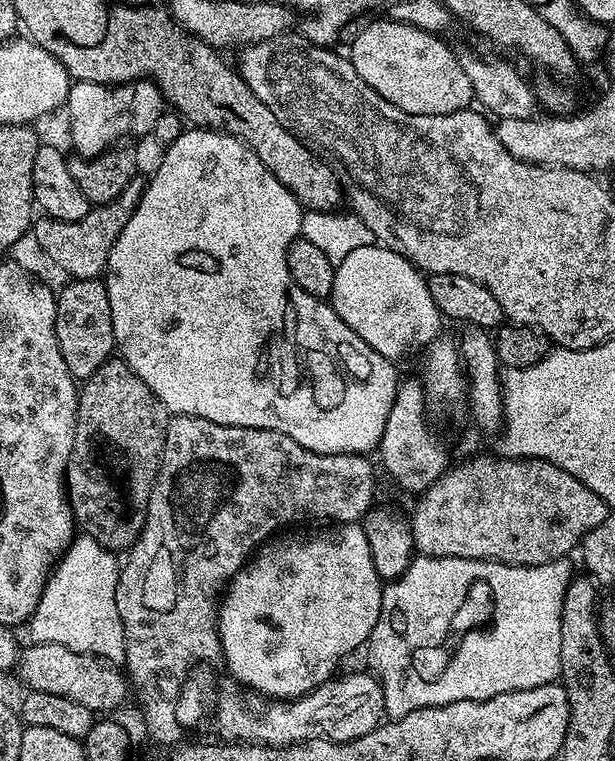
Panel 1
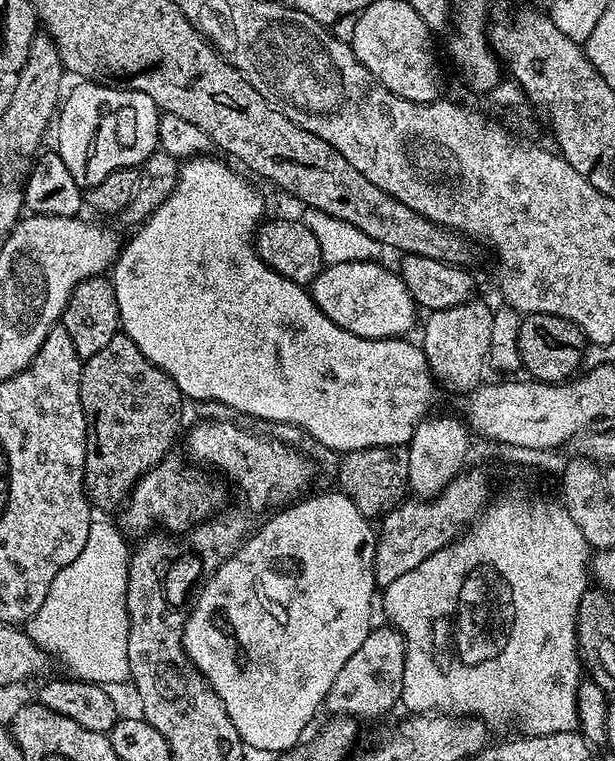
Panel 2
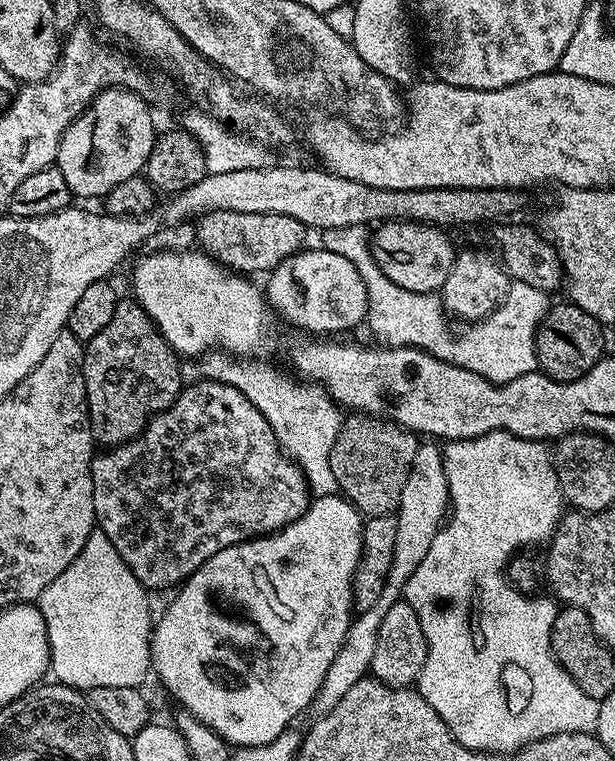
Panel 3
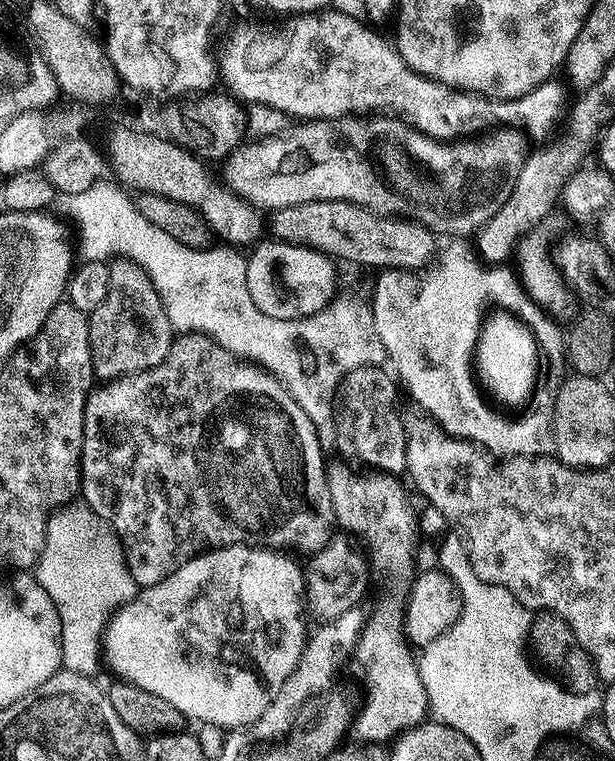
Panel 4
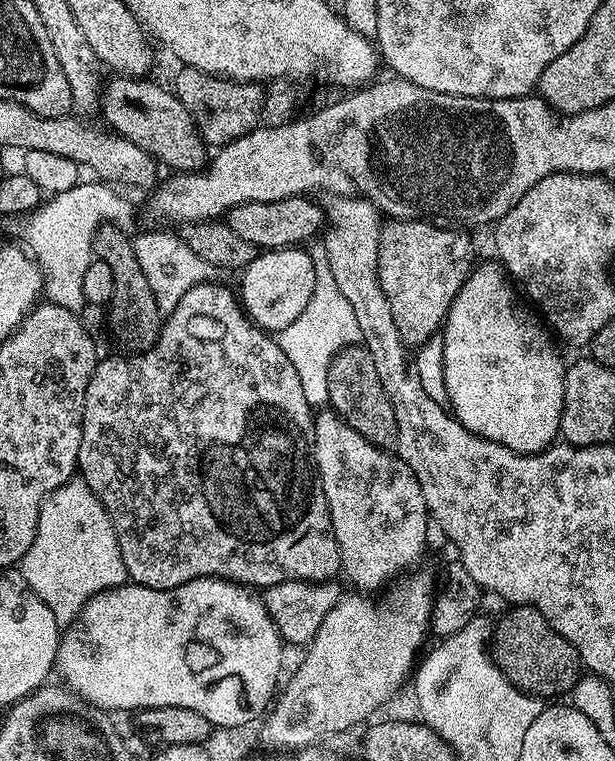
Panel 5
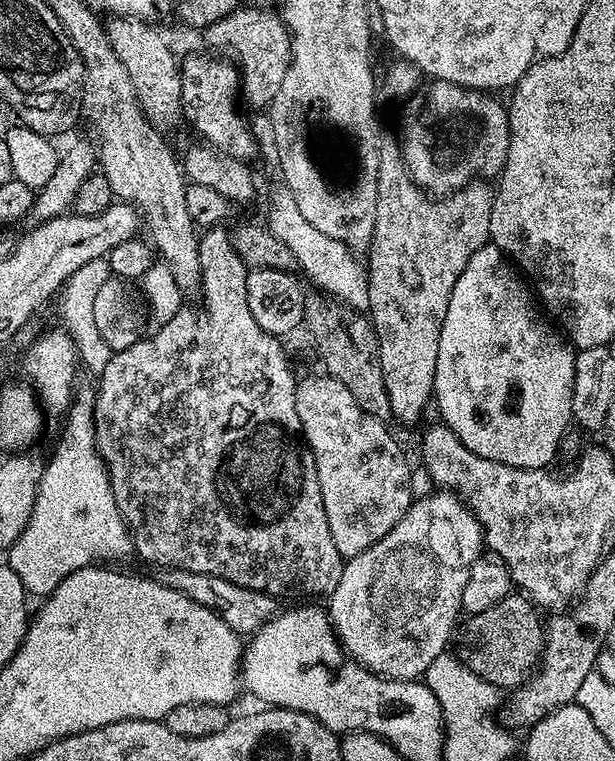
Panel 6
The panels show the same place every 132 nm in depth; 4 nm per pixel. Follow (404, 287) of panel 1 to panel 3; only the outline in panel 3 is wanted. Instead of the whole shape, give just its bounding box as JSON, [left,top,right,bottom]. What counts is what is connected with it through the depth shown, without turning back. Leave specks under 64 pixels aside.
[266,246,368,334]

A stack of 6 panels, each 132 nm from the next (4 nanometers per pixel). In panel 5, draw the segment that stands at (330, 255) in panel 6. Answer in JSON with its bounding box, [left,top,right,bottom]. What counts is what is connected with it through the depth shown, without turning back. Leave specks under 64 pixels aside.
[278,243,361,406]

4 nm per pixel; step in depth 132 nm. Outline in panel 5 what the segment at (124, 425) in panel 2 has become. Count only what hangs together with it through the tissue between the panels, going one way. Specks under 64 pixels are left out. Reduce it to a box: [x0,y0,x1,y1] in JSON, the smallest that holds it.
[92,224,162,354]

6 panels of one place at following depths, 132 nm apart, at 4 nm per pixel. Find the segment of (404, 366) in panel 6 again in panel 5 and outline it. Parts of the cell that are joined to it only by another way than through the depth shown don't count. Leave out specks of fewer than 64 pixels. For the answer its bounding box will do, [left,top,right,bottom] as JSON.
[378,219,474,346]

